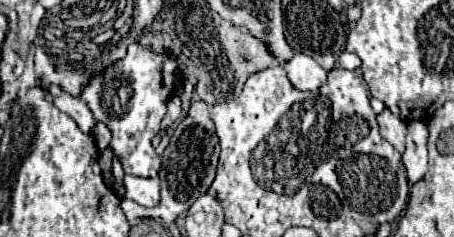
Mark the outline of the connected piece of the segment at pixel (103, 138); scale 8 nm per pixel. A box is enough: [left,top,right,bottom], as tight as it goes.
[94,124,110,152]

